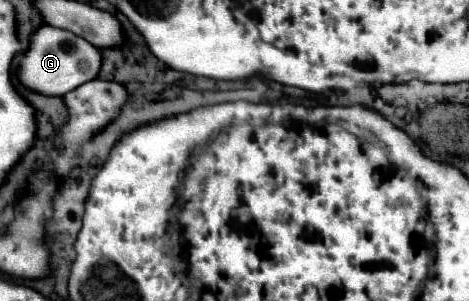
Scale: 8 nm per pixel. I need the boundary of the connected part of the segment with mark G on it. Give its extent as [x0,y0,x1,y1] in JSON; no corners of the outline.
[18,24,100,96]

